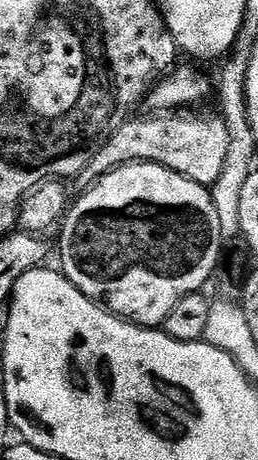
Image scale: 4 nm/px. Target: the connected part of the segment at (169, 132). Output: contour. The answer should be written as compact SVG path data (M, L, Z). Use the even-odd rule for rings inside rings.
M178 110L175 112L153 112L149 116L134 115L125 121L115 134L87 162L87 166L75 177L78 189L84 190L97 183L102 176L114 172L124 164L158 164L175 174L183 174L183 178L191 178L191 182L199 182L211 186L223 174L223 166L227 162L227 146L231 146L229 131L225 120L219 114L208 116L197 113L197 110Z

